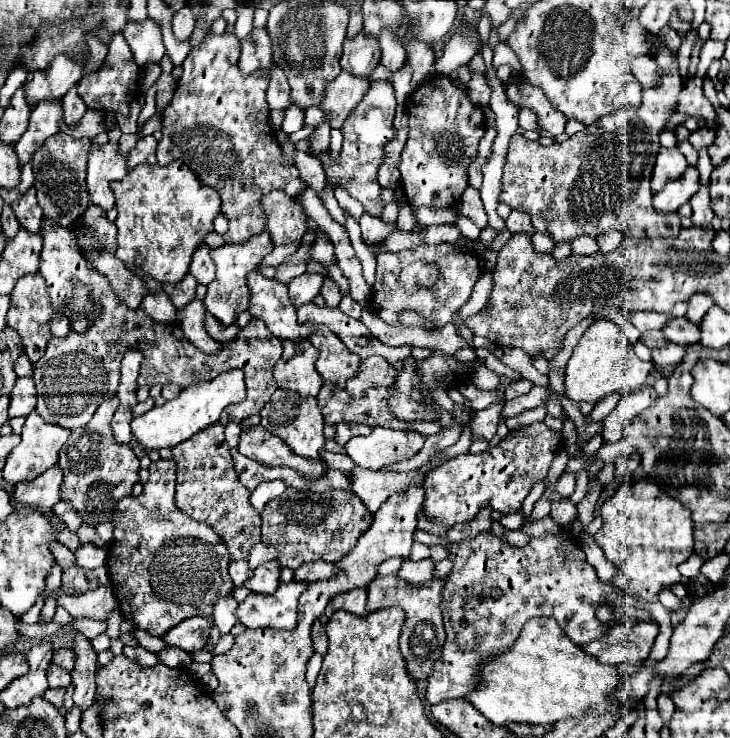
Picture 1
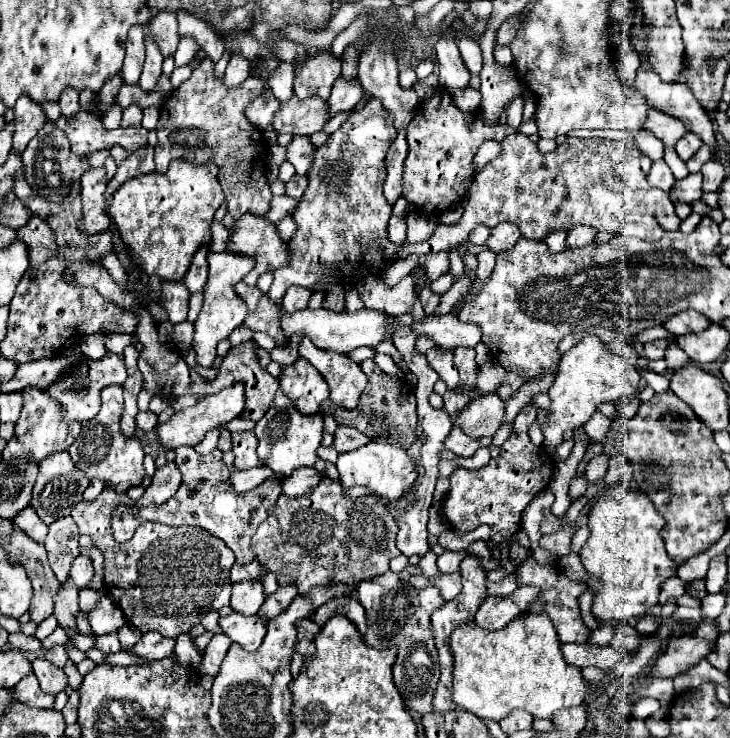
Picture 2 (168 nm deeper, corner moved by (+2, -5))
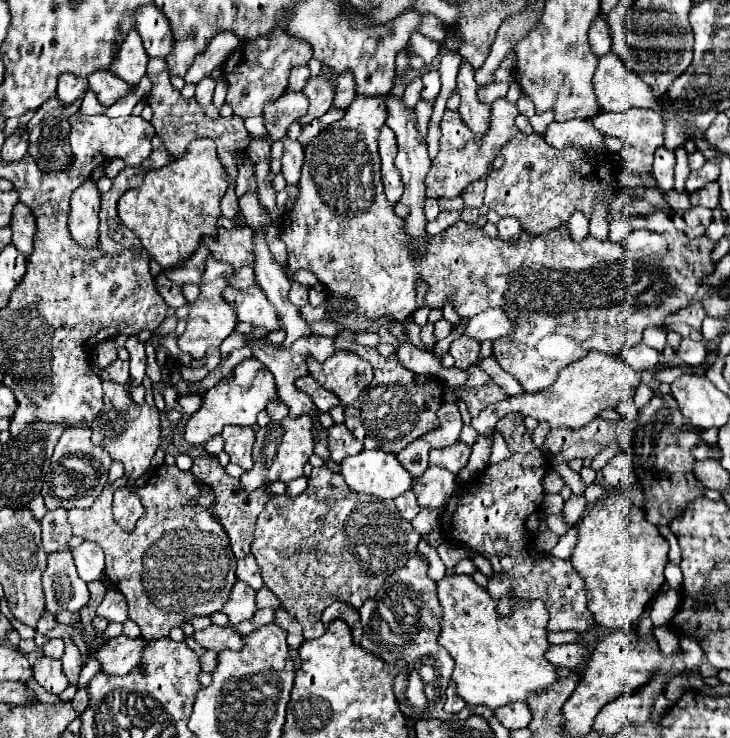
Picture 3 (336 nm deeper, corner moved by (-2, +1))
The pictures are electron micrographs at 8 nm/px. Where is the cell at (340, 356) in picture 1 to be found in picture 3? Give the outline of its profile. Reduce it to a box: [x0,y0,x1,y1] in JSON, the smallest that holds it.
[306,352,372,406]

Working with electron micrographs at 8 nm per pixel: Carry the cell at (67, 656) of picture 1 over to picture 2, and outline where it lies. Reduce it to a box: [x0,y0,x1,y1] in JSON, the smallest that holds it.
[44,645,68,668]

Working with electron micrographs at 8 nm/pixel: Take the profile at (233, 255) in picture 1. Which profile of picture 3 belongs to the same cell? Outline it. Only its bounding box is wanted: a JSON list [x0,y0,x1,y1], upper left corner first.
[178,256,236,360]

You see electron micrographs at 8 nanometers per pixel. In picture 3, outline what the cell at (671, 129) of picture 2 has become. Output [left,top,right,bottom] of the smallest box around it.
[594,108,664,177]

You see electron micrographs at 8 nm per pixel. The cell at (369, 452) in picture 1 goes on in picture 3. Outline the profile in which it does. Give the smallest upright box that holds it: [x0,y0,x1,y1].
[340,450,412,500]

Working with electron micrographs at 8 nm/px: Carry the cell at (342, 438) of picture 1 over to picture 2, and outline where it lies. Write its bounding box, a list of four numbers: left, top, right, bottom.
[334,426,370,452]

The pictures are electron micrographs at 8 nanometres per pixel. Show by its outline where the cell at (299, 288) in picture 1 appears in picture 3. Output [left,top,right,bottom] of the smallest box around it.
[288,282,308,306]

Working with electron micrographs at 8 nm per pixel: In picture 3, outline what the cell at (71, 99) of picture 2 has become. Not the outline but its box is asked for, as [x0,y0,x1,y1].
[56,74,88,104]

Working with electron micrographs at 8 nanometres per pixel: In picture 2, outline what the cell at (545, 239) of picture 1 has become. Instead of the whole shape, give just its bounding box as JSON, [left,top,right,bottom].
[546,232,566,252]

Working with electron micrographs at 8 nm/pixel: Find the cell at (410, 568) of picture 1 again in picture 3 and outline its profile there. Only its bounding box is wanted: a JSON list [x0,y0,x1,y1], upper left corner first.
[438,576,556,710]

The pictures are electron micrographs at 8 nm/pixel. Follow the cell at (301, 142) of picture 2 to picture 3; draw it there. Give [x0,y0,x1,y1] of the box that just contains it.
[282,140,304,184]

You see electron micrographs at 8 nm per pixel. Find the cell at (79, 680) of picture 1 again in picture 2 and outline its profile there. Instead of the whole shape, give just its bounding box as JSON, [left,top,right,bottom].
[54,580,78,630]

